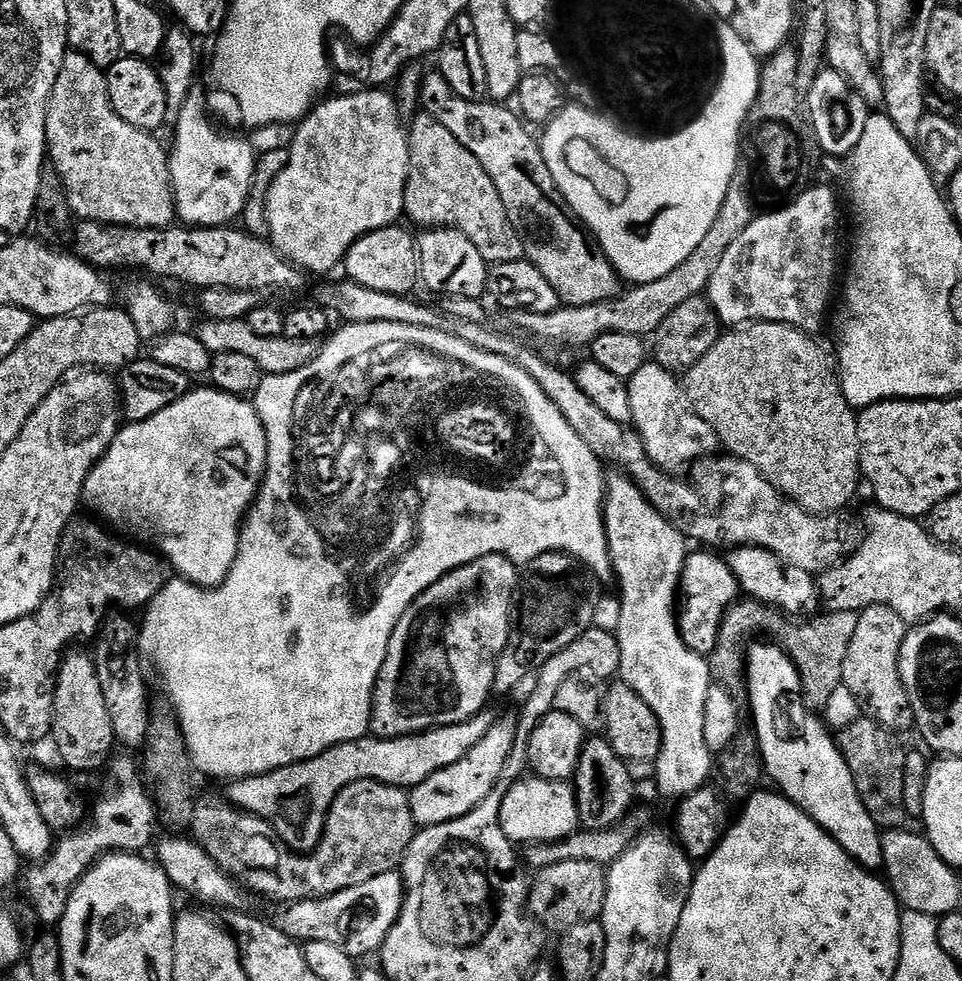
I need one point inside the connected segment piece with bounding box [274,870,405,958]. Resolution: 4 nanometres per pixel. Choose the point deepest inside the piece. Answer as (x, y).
(357, 919)

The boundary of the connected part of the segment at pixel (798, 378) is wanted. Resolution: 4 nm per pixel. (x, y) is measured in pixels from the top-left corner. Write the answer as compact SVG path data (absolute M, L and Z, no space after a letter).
M765 320L736 326L725 331L720 340L714 342L714 346L710 346L710 350L706 350L704 357L693 368L689 368L687 372L683 373L682 383L685 392L688 393L688 401L692 403L692 409L714 429L721 445L731 455L737 456L739 460L750 462L750 466L754 466L760 471L779 492L784 493L794 503L801 504L806 511L817 514L836 514L844 510L840 508L846 507L851 502L852 495L856 492L856 483L861 483L862 480L858 416L848 405L840 389L840 374L833 353L831 356L816 339L815 335L803 332L800 328L792 328L789 324L775 324Z

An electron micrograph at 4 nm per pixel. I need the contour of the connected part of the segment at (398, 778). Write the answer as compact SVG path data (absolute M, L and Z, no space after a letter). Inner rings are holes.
M485 710L476 716L471 716L466 722L431 728L409 736L395 736L392 740L365 738L354 742L342 742L314 758L306 758L302 762L294 762L290 766L282 766L266 774L233 780L227 785L226 798L236 808L241 808L242 811L254 814L267 822L279 834L280 840L289 850L307 854L319 846L330 806L334 806L334 798L338 798L338 794L342 794L346 786L359 780L373 780L405 790L417 788L422 782L426 782L426 778L430 778L430 774L438 774L438 770L446 770L446 766L454 766L458 758L466 758L466 754L470 754L470 750L474 750L474 746L478 746L478 742L486 738L486 730L490 730L490 726L496 719L498 719L497 713Z

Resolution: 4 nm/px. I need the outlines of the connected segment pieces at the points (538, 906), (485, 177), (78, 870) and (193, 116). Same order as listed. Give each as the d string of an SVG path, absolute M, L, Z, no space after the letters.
M558 862L539 869L531 877L528 889L528 911L537 924L543 924L549 933L569 932L578 922L600 920L606 906L608 878L603 864L594 862Z
M417 114L408 128L410 170L404 195L404 216L417 224L417 229L456 228L474 246L489 265L525 259L522 238L502 206L502 198L482 162L442 126L433 116Z
M117 755L110 764L110 768L116 771L116 785L113 786L112 792L106 793L93 808L91 805L90 820L93 820L93 824L85 823L61 835L55 841L50 855L33 863L29 872L27 869L28 896L36 903L36 916L44 924L59 925L78 882L99 860L103 860L109 854L143 853L143 848L157 839L156 802L142 775L141 765L137 761L135 764L128 756L119 756Z
M199 90L189 93L174 131L176 137L170 143L168 169L172 175L172 193L176 196L177 217L194 228L223 228L239 221L252 189L257 149L252 149L242 137L219 132L212 125Z

